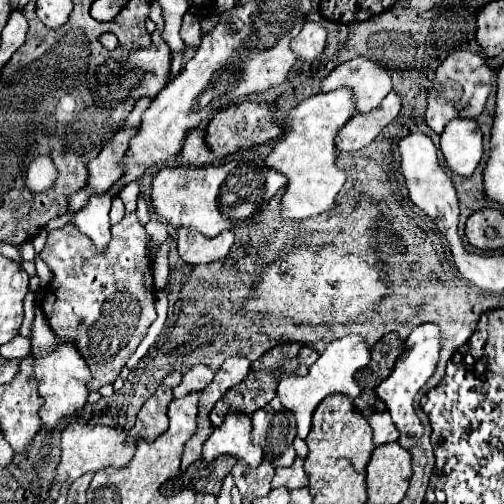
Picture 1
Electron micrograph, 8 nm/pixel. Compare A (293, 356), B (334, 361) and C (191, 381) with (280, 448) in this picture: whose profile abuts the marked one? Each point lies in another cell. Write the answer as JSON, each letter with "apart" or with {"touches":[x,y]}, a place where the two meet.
{"A":{"touches":[262,407]},"B":{"touches":[293,418]},"C":"apart"}

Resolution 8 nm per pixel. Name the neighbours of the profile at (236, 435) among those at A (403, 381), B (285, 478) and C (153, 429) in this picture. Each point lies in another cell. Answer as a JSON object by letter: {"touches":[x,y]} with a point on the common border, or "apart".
{"A":"apart","B":"apart","C":"apart"}

